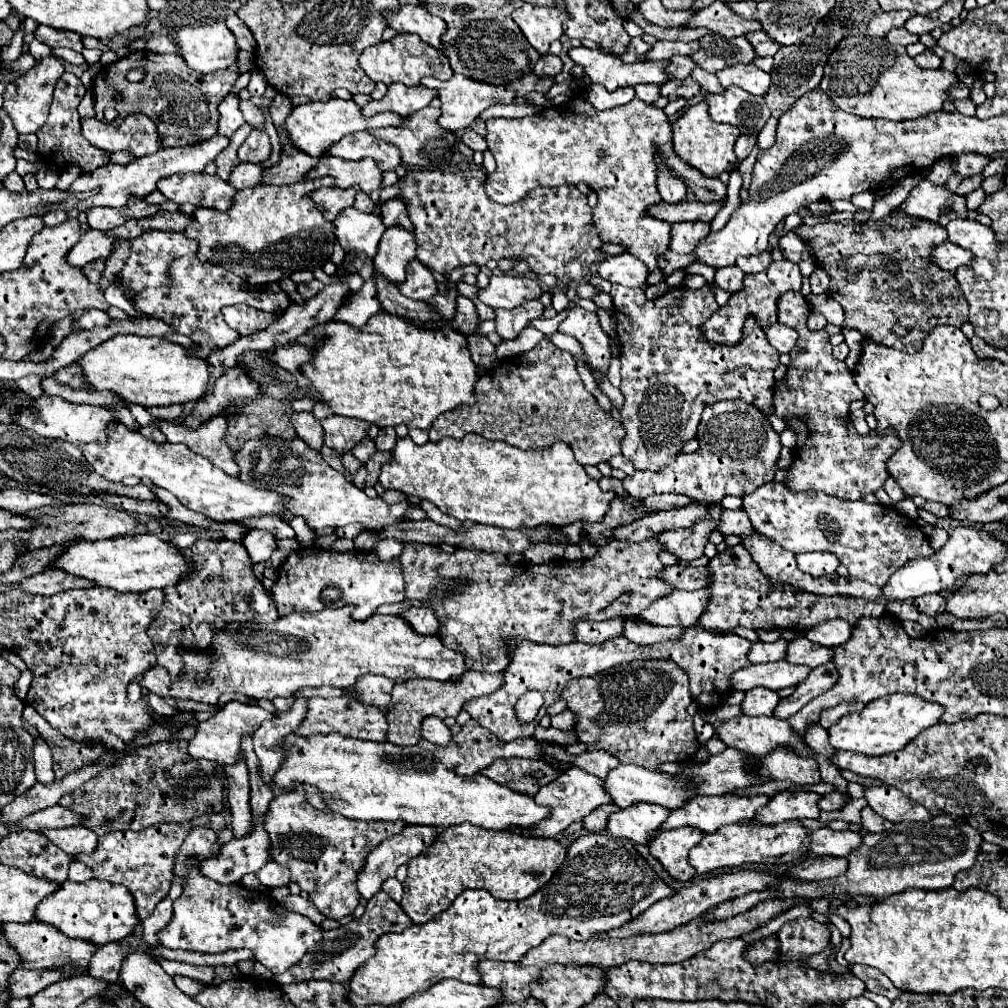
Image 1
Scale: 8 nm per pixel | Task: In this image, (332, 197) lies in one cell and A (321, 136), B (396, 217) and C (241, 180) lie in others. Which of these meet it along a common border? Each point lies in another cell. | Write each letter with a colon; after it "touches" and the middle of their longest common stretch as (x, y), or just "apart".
A: apart
B: apart
C: apart

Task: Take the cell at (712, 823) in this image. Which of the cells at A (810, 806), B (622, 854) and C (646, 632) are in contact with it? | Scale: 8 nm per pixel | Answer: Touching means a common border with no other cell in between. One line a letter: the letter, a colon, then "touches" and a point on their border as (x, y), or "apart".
A: touches (761, 807)
B: apart
C: apart

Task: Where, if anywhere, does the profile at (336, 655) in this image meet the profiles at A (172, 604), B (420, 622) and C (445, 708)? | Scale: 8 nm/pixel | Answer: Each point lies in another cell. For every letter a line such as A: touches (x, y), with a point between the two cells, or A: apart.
A: touches (209, 645)
B: touches (413, 628)
C: touches (423, 678)

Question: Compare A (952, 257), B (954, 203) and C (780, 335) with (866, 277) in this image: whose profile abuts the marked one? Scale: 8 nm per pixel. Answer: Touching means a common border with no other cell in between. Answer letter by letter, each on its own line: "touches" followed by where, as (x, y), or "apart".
A: touches (933, 260)
B: touches (920, 219)
C: apart

